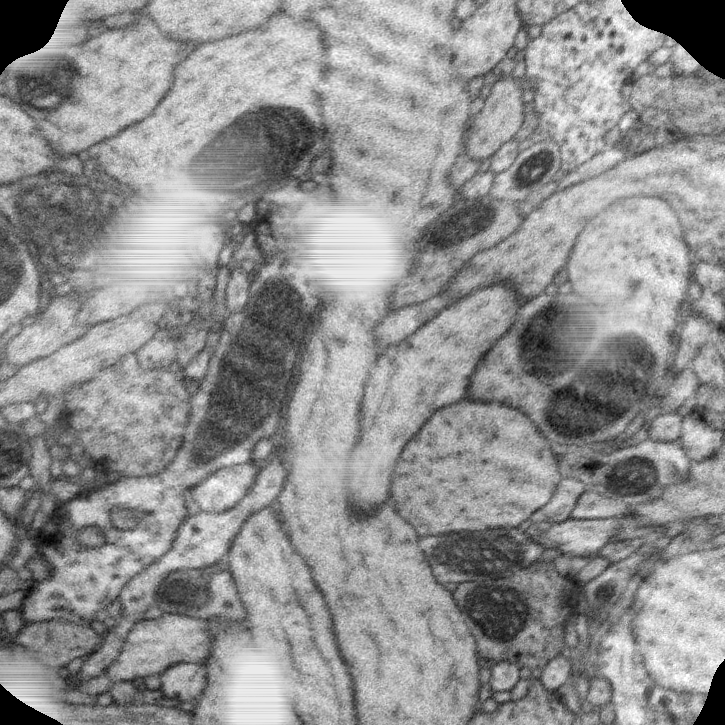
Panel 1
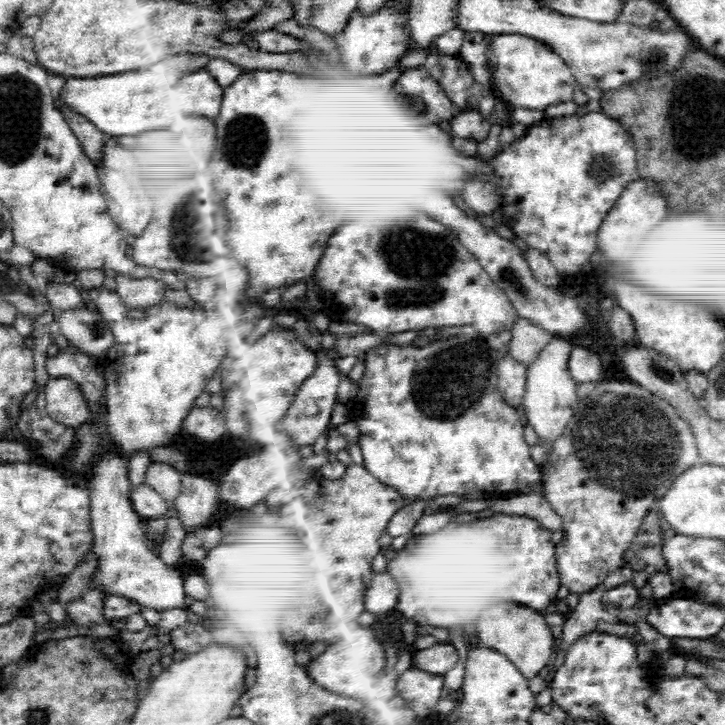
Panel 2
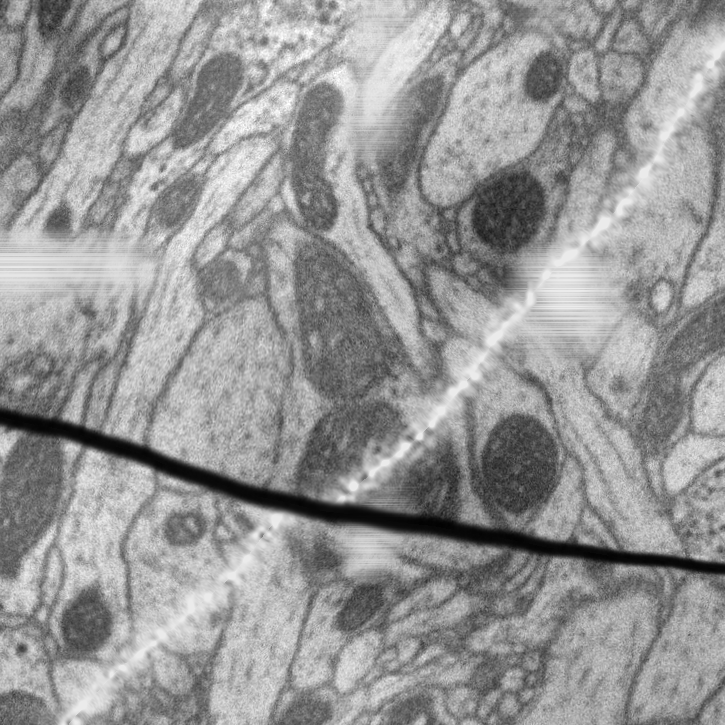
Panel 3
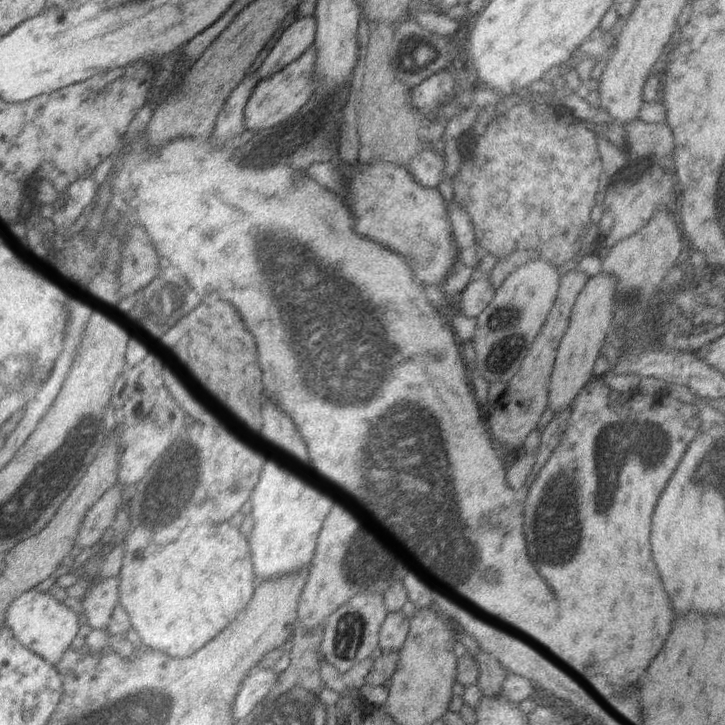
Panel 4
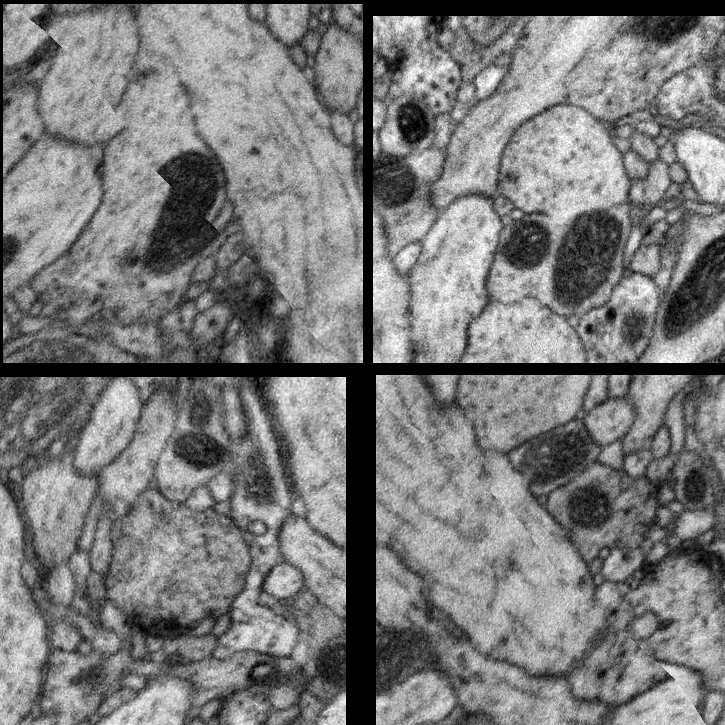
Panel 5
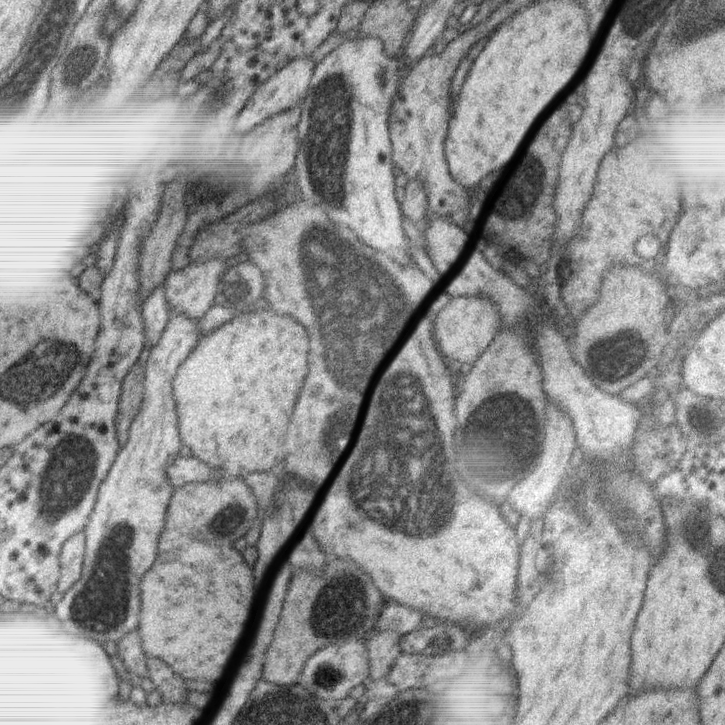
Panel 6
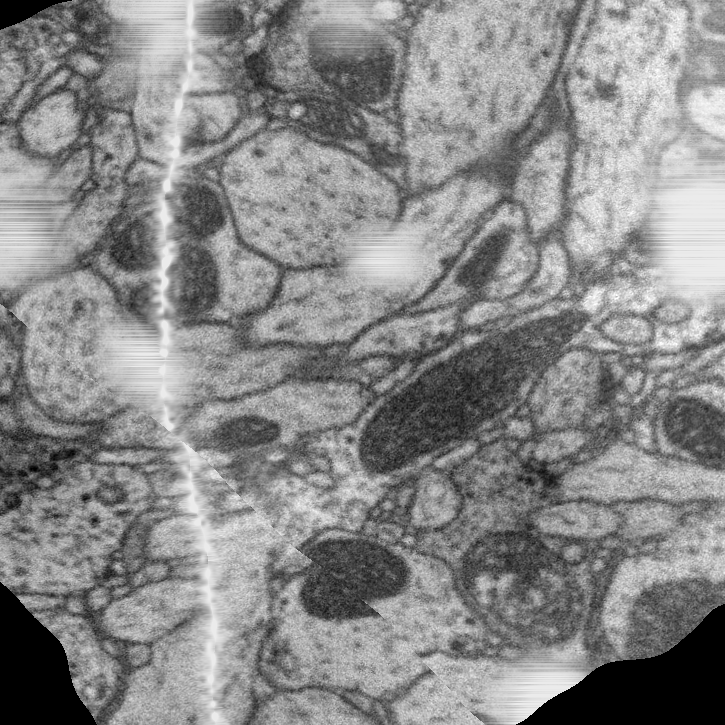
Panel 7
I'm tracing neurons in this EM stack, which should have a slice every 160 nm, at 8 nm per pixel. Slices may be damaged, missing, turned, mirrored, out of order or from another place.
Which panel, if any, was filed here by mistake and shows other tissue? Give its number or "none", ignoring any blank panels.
2

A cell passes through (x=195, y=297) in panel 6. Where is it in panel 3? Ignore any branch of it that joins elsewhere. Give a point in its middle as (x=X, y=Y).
(x=215, y=242)

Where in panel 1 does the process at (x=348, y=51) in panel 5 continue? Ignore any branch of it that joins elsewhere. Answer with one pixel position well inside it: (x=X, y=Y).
(x=501, y=118)

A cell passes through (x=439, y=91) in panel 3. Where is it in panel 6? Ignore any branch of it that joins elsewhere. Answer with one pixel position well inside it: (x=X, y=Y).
(x=420, y=116)

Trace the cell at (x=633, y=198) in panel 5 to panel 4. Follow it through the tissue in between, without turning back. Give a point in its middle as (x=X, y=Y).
(x=100, y=600)

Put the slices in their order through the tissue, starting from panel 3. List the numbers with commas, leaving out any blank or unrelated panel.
3, 6, 4, 5, 1, 7

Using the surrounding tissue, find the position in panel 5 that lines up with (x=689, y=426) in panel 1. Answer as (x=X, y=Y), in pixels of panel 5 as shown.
(x=660, y=254)

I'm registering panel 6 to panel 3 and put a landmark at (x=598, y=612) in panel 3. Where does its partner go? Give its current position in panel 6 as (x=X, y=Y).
(x=574, y=633)

